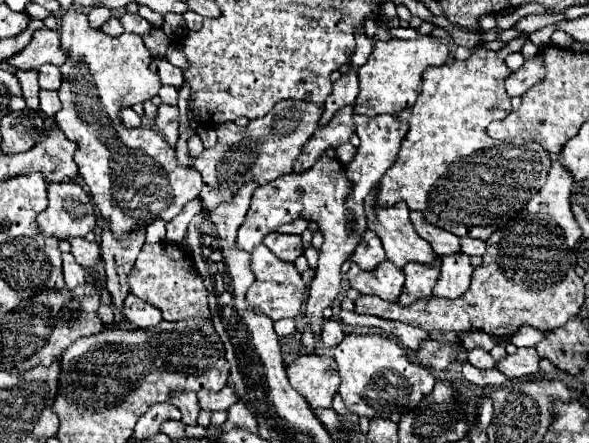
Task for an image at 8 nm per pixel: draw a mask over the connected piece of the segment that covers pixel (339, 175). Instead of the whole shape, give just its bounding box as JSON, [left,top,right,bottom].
[238,151,362,341]

